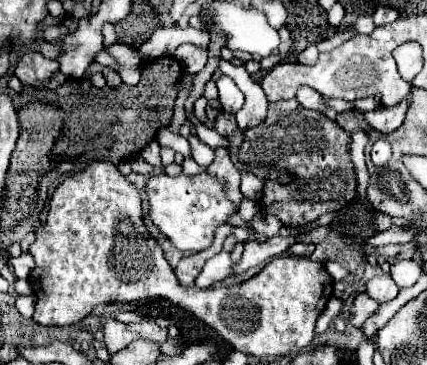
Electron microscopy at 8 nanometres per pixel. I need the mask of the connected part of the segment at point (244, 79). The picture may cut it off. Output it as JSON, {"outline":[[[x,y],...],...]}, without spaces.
{"outline":[[[220,60],[220,70],[222,74],[230,76],[236,86],[244,92],[246,96],[246,102],[244,106],[236,112],[236,122],[238,122],[238,128],[242,132],[250,130],[250,128],[256,128],[260,122],[264,122],[264,116],[266,116],[266,108],[268,108],[268,100],[266,100],[266,94],[264,90],[260,88],[260,84],[256,84],[244,66],[232,66],[230,62],[226,60]]]}

